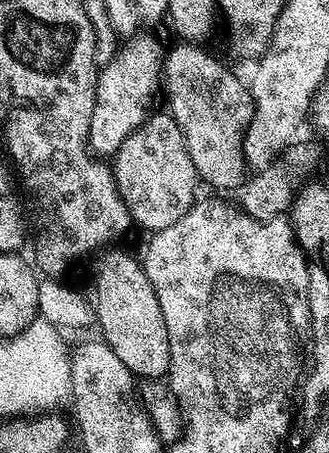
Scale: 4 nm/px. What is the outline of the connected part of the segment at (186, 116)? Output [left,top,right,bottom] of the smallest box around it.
[162,41,255,188]

